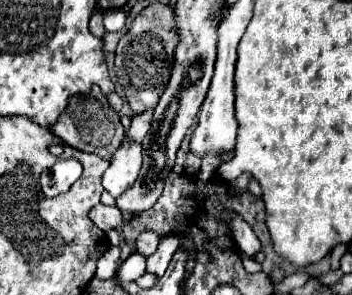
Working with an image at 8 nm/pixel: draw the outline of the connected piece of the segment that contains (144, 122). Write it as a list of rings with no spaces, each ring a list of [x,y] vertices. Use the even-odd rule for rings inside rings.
[[[145,111],[141,115],[135,115],[131,121],[131,127],[125,133],[125,139],[133,141],[133,143],[141,143],[151,127],[151,115],[153,115],[153,111]]]

